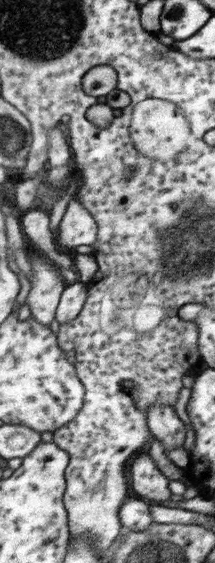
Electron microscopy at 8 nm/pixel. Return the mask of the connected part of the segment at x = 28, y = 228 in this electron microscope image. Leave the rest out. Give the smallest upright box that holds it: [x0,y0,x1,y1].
[19,209,73,269]

